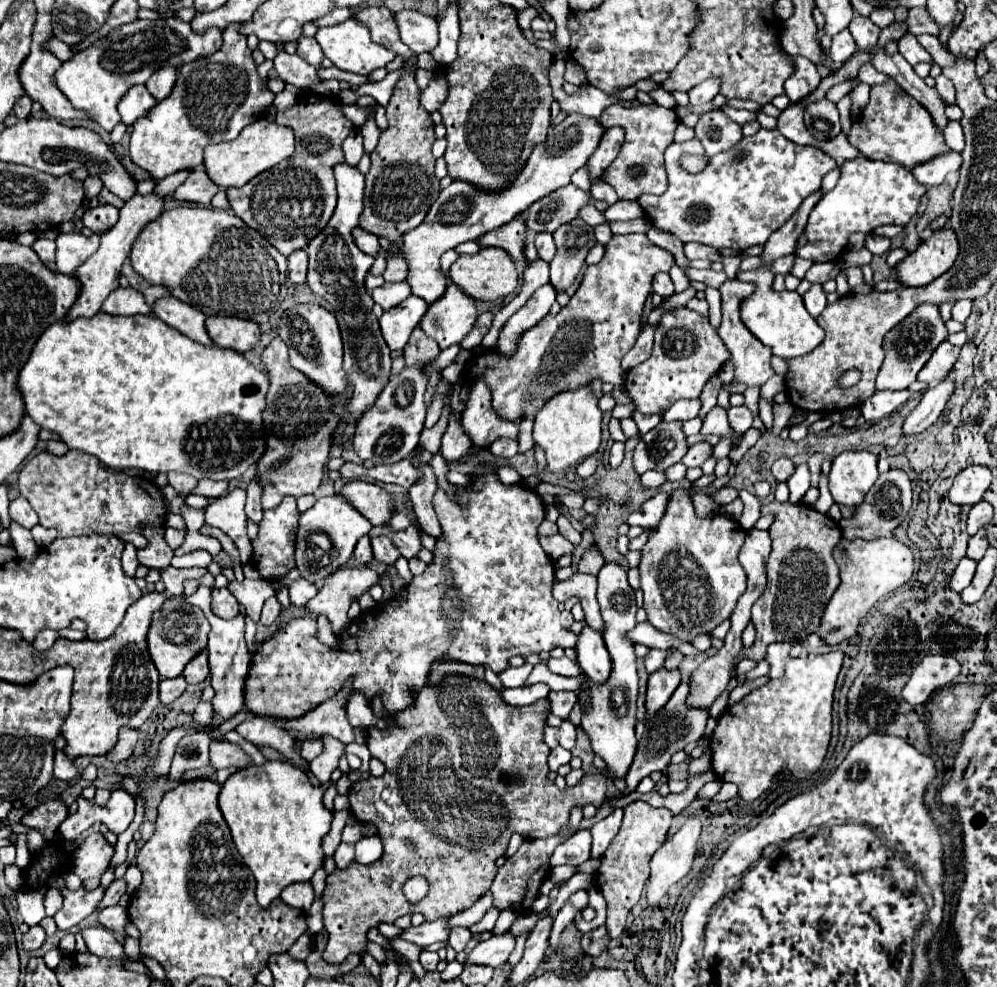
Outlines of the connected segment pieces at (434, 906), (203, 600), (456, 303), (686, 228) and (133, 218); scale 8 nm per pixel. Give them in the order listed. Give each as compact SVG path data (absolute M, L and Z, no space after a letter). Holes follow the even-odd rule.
M449 674L437 686L425 684L413 696L413 704L395 714L383 708L381 696L371 698L373 714L385 720L387 728L367 728L367 748L373 758L385 764L387 772L379 778L357 780L351 786L349 810L359 822L377 828L377 836L383 842L383 856L369 866L351 862L349 868L335 868L327 876L323 892L323 918L329 932L323 958L327 962L337 964L351 952L361 954L367 944L367 930L379 926L379 922L391 924L395 918L411 912L421 912L427 922L433 922L471 908L491 888L497 874L495 860L505 854L513 832L529 840L555 836L569 824L573 808L585 808L587 804L601 806L605 800L607 778L599 770L587 773L578 784L563 790L547 780L547 756L551 752L543 742L547 702L535 702L527 708L509 706L501 698L501 690L489 686L485 680L463 674ZM515 774L523 776L523 784L509 784L509 778ZM415 874L421 874L429 882L429 892L421 902L411 904L403 894L403 884Z
M200 585L195 594L187 596L187 603L196 605L203 610L206 618L211 622L209 632L209 668L211 668L211 684L215 688L213 708L215 708L215 722L213 726L219 726L221 722L235 716L239 710L243 710L245 704L245 680L251 668L251 656L247 652L245 644L245 616L237 614L231 620L223 620L215 616L211 611L211 588Z
M447 250L441 256L441 270L447 276L447 288L445 288L445 294L439 300L435 300L433 304L429 304L425 316L421 318L421 324L419 324L421 330L425 332L425 336L433 338L439 344L441 350L447 348L447 346L451 346L451 344L459 344L469 334L469 330L473 328L473 324L477 320L477 302L471 296L467 296L457 284L453 284L451 276L449 276L449 268L451 268L451 264L453 264L455 258L457 258L455 250Z
M761 130L755 136L743 138L731 150L715 154L707 162L705 170L701 170L699 174L691 174L681 166L683 154L705 156L705 148L701 146L701 142L697 138L687 140L683 144L673 142L665 150L665 168L667 168L667 176L669 176L669 188L661 196L643 194L637 202L641 204L647 220L655 228L671 232L681 242L699 242L699 244L713 246L717 250L719 248L745 250L753 244L765 244L765 240L797 212L801 202L809 194L817 192L817 188L821 188L823 176L829 170L837 168L837 162L831 156L827 156L825 152L821 152L821 148L795 144L795 142L787 140L785 136L781 136L779 130Z
M149 192L149 194L135 194L131 200L125 202L125 206L121 208L119 220L115 226L111 226L109 230L101 232L101 246L97 250L97 254L93 254L81 268L77 268L75 276L81 282L81 294L77 298L77 302L73 304L73 308L69 310L69 314L65 316L67 320L79 318L79 316L95 316L97 310L101 310L103 300L109 296L111 290L115 290L119 286L119 274L121 274L121 264L125 262L125 258L129 256L129 248L133 246L133 240L139 236L141 228L145 228L145 224L149 224L151 220L155 220L161 212L163 212L163 202L165 198Z

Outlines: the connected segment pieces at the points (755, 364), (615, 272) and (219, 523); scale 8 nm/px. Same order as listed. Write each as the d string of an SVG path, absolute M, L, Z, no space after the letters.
M727 280L719 292L721 292L721 300L723 300L723 322L719 326L719 336L723 340L723 344L729 348L731 352L731 362L735 366L735 378L733 382L743 382L747 388L753 386L763 386L771 376L775 376L775 370L771 368L771 358L773 352L761 344L751 332L749 328L745 328L741 316L739 316L739 300L749 298L755 292L755 284L751 282L739 282L739 280Z
M647 234L613 236L605 246L603 260L587 268L581 286L557 316L549 314L525 330L511 356L495 348L473 354L463 366L463 382L471 390L477 380L483 380L491 390L493 410L507 422L533 418L553 396L583 388L593 380L623 384L621 358L633 348L641 332L641 314L651 294L651 280L657 272L669 272L673 264L673 254L651 244Z
M235 488L205 508L205 522L221 528L227 536L231 536L241 552L241 562L249 564L253 558L253 546L247 538L247 516L243 512L243 506L245 490Z

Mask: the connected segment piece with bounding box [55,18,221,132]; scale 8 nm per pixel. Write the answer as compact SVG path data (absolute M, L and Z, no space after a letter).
M179 18L169 20L135 20L111 30L107 36L95 40L89 48L77 52L71 60L63 62L55 72L57 88L67 96L73 108L83 110L89 120L97 122L103 130L111 132L121 120L117 104L121 96L135 84L145 84L161 66L181 66L193 62L197 56L215 52L221 46L221 30L211 28L205 34L195 34L187 22Z

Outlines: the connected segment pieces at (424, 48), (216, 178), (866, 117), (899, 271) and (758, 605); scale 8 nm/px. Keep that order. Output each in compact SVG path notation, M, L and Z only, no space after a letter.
M401 10L393 14L401 42L409 46L413 52L431 52L437 46L437 22L435 16L417 12L417 10Z
M261 118L253 124L245 126L235 140L211 144L205 148L205 170L213 182L221 188L229 186L243 186L263 170L277 166L279 162L291 158L295 152L295 138L293 130L287 126L279 126L275 120Z
M889 80L889 84L871 88L869 104L863 110L861 118L853 122L849 142L871 160L879 158L883 162L895 162L905 168L915 168L951 152L931 114L915 98L911 98L897 84L893 84L893 80Z
M939 228L895 268L895 276L903 286L925 286L945 274L957 254L959 242L953 228Z
M769 502L761 506L761 516L775 518L769 528L773 540L773 550L767 560L769 582L763 596L753 604L757 630L755 644L741 652L741 658L753 658L757 662L765 658L767 646L773 642L793 644L813 632L819 632L823 610L839 586L839 570L831 558L831 550L841 538L837 522L803 502Z

